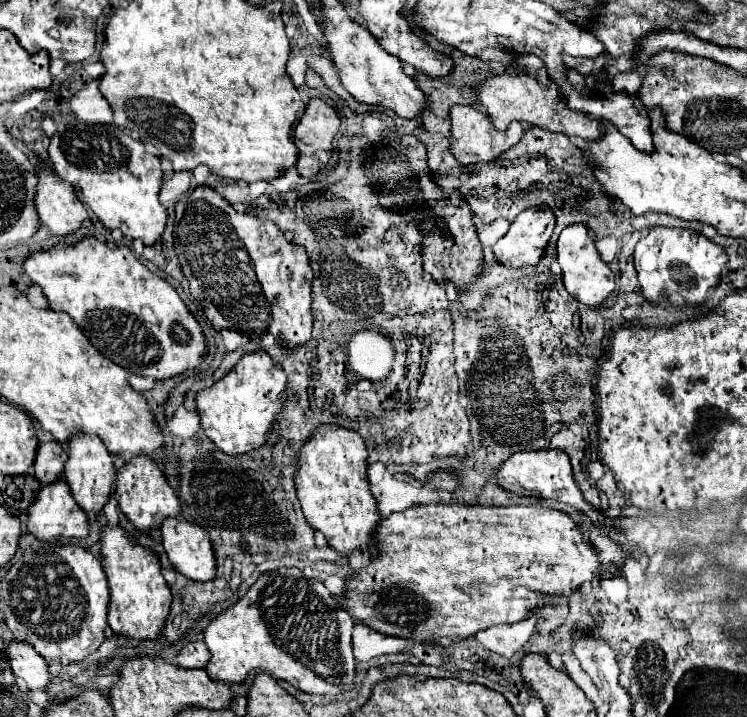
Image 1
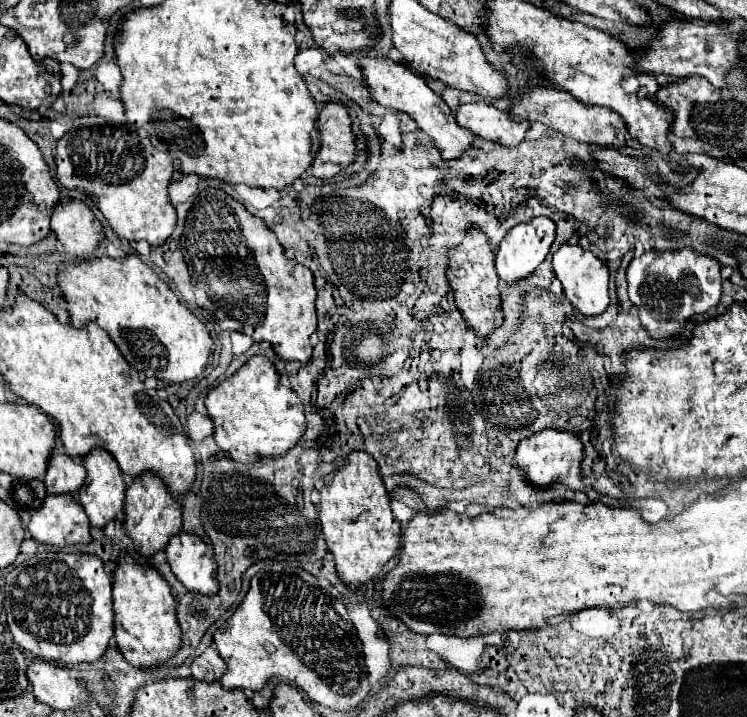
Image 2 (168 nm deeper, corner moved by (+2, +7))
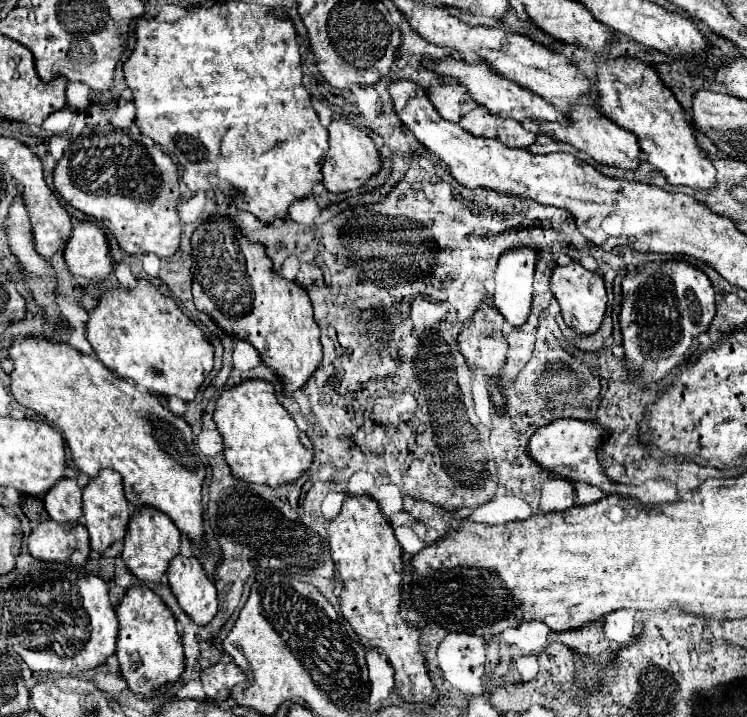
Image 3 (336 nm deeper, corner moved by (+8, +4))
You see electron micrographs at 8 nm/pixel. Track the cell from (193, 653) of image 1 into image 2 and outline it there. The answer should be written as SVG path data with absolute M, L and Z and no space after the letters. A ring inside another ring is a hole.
M208 647L198 659L194 659L192 667L192 675L198 681L220 681L222 673L226 673L226 663L222 661L222 657L218 655L218 651L214 647Z

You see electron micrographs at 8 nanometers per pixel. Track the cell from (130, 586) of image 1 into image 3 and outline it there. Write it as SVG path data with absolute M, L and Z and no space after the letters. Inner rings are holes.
M132 586L124 592L120 604L116 606L116 616L120 622L116 656L128 688L144 698L150 698L152 690L158 686L174 684L184 672L184 650L176 630L176 618L164 600L146 586Z

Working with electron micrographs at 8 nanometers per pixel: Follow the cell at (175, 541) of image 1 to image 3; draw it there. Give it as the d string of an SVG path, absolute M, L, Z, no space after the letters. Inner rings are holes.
M180 554L174 556L166 578L180 608L192 616L196 624L208 624L214 618L218 610L216 586L212 580L208 580L198 558L186 558Z

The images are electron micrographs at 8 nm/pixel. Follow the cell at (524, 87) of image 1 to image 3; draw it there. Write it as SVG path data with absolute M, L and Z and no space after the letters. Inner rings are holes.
M586 104L570 106L568 120L570 120L568 126L558 124L558 122L536 122L534 126L540 132L544 132L546 136L552 136L556 142L572 144L574 148L590 154L598 164L618 166L618 168L626 168L626 170L638 168L640 146L636 144L636 136L632 136L632 132L626 132L624 128L620 128L618 124L608 120L604 114L600 114L594 106L586 106Z

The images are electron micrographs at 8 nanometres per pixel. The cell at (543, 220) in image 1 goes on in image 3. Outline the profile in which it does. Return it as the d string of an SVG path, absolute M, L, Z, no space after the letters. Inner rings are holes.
M522 246L522 248L510 248L506 250L496 268L496 288L494 288L494 306L498 312L512 324L520 326L526 322L530 314L530 302L532 302L532 284L534 284L534 266L538 260L538 248L534 246Z

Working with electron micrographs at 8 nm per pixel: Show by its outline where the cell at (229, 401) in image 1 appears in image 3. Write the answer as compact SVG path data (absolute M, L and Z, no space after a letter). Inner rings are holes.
M248 378L224 390L216 400L214 422L224 440L224 458L232 474L240 480L280 486L284 482L294 482L310 468L314 458L312 442L278 402L276 388L268 380Z

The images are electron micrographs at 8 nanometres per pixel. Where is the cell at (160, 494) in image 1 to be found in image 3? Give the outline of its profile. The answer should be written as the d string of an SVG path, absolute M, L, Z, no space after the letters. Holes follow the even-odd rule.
M140 506L132 514L124 536L122 558L134 576L138 576L144 582L160 582L162 574L166 572L170 560L178 554L178 550L180 550L180 530L166 514L148 506Z

